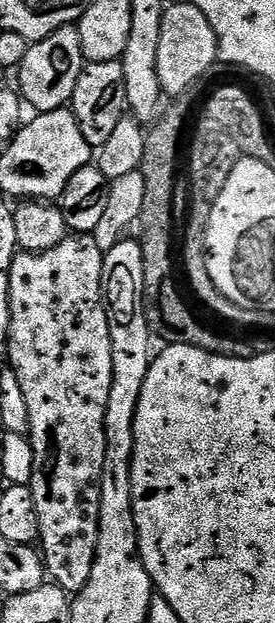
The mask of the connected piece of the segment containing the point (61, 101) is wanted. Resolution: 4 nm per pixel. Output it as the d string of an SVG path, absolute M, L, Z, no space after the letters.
M76 26L61 27L52 31L45 39L36 40L28 49L27 57L23 57L21 66L16 72L21 82L19 94L26 104L34 108L34 112L59 111L72 100L75 85L79 81L81 71L85 68L87 60Z

